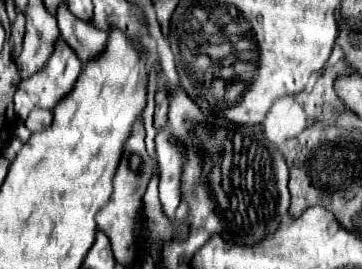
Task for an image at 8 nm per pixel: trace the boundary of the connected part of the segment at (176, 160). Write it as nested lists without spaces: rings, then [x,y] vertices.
[[[163,129],[155,137],[157,145],[157,161],[159,161],[159,201],[163,215],[169,221],[175,221],[175,211],[181,203],[179,195],[179,177],[185,163],[185,155],[181,155],[179,147],[169,143],[169,133]]]

